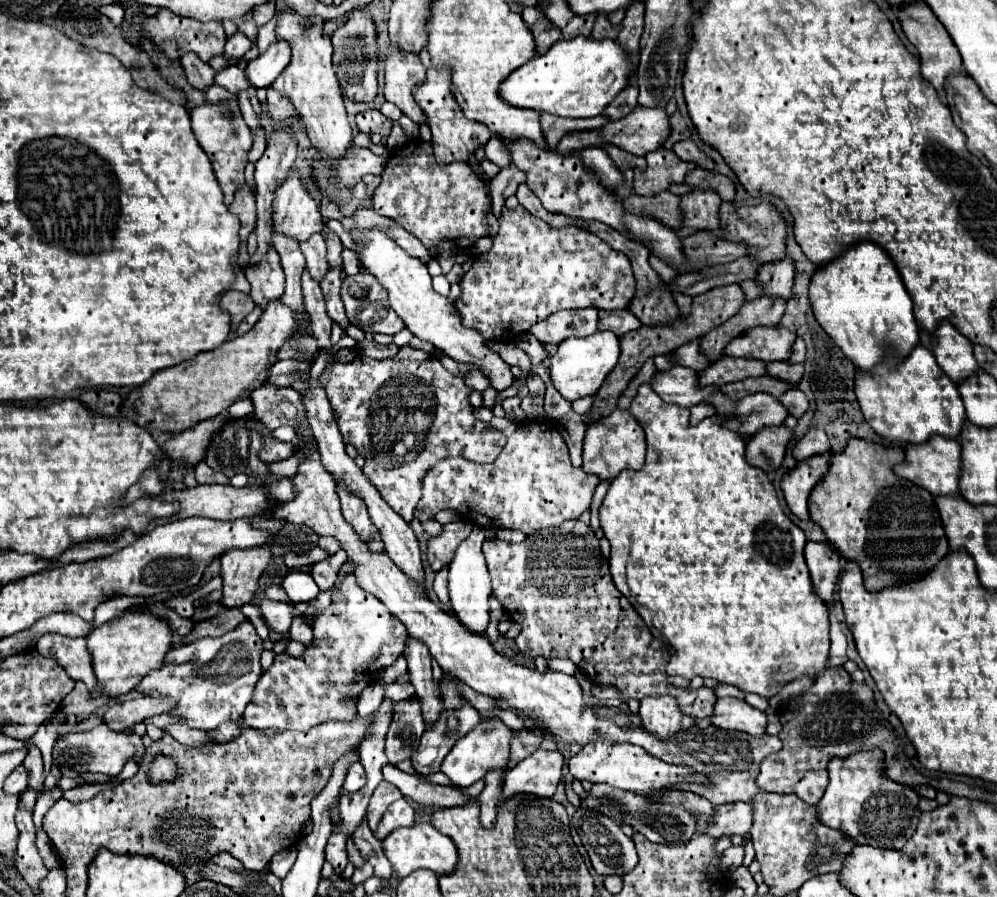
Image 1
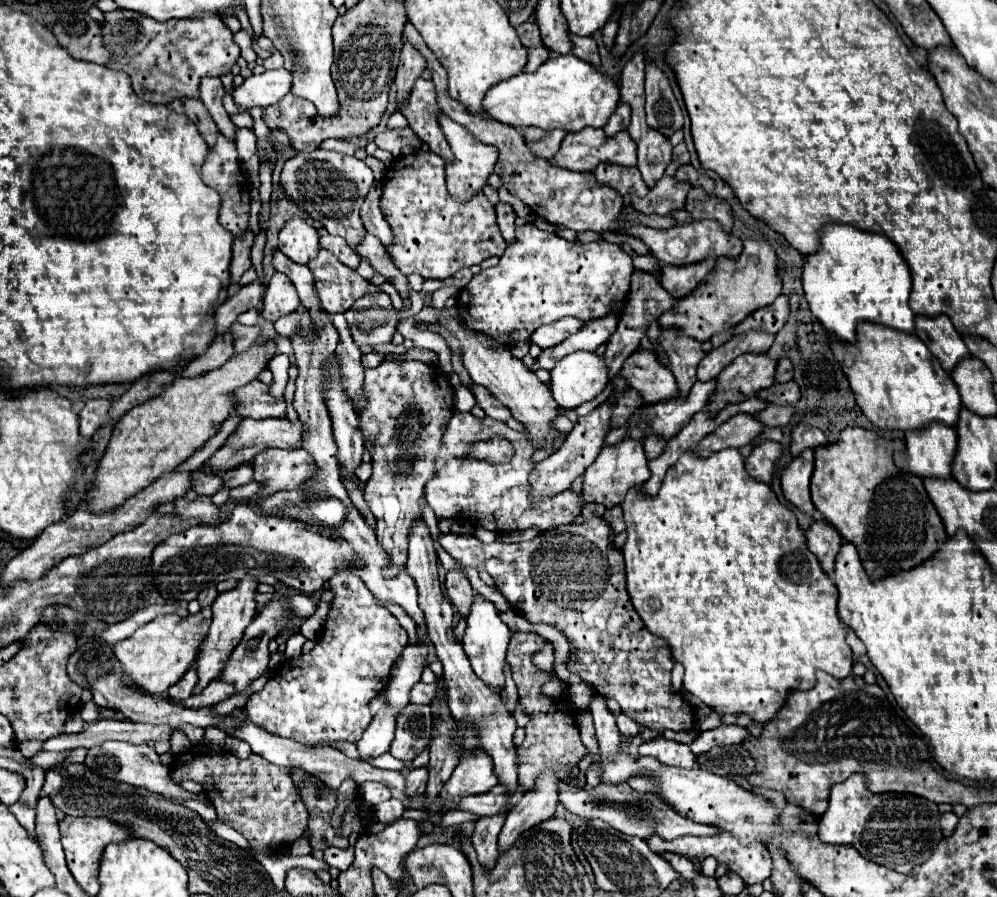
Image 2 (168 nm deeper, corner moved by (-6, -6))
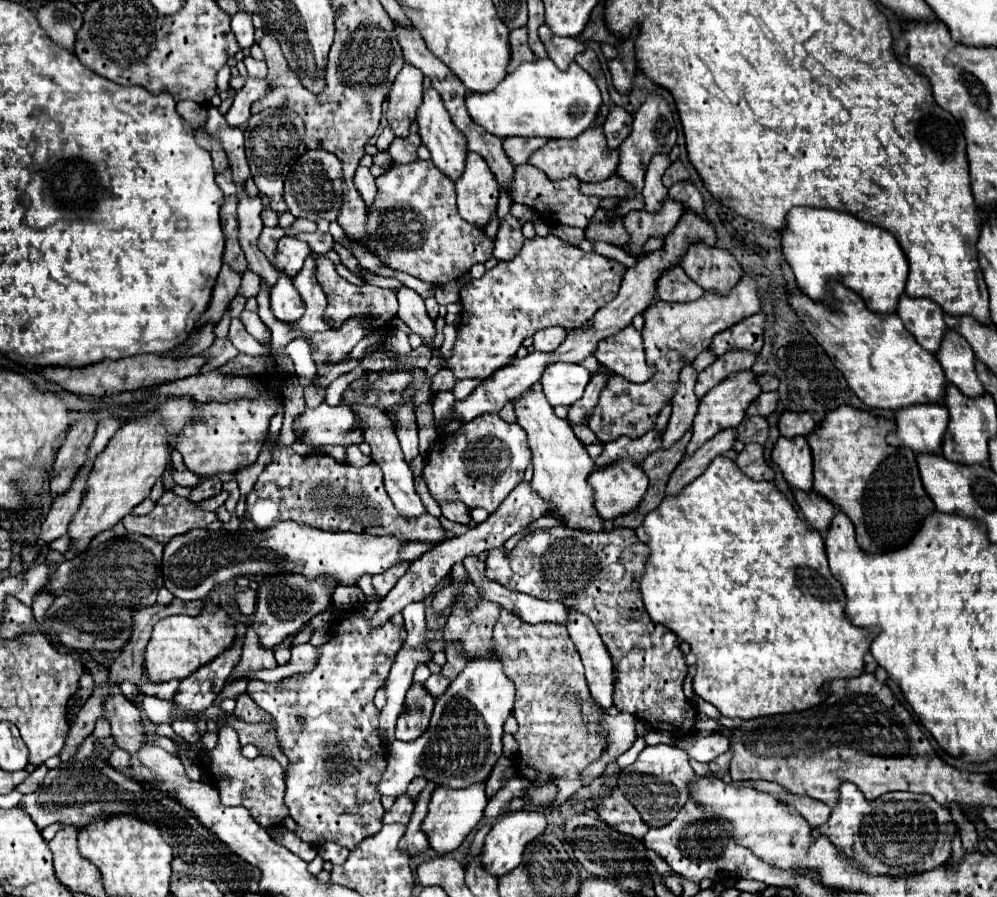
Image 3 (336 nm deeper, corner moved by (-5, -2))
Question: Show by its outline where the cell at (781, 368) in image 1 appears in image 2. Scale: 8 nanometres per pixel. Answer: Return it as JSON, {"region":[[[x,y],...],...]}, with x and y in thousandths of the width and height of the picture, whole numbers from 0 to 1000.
{"region":[[[790,425],[790,427],[776,427],[774,431],[766,434],[760,438],[762,443],[770,445],[772,449],[780,449],[780,452],[792,452],[798,449],[802,445],[802,431],[798,429],[798,425]]]}

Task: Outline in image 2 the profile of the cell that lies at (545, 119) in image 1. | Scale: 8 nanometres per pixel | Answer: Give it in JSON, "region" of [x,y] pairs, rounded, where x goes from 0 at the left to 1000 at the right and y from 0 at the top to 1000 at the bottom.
{"region":[[[528,142],[524,146],[530,164],[546,177],[554,177],[558,173],[568,148],[570,146],[542,146],[542,142]]]}

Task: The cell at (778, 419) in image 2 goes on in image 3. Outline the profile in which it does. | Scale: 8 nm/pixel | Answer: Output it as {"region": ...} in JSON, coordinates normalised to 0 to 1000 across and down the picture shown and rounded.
{"region":[[[747,465],[743,469],[743,474],[739,476],[739,492],[743,494],[761,494],[765,496],[765,492],[769,492],[771,487],[771,474],[765,465]]]}

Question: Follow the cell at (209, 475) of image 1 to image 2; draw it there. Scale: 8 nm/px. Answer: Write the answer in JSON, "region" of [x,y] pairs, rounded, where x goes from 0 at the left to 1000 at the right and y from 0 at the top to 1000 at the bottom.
{"region":[[[193,527],[193,545],[199,550],[199,552],[205,552],[205,554],[213,554],[215,550],[219,550],[221,545],[225,543],[223,534],[219,530],[195,530]]]}

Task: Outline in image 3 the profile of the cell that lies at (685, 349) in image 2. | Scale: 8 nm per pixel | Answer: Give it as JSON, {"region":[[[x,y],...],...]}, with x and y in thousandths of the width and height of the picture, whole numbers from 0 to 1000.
{"region":[[[693,407],[685,409],[683,423],[681,423],[681,434],[679,434],[675,449],[673,449],[675,460],[673,460],[667,483],[663,487],[665,501],[669,501],[669,498],[673,498],[673,494],[681,492],[685,487],[685,483],[689,478],[693,478],[693,474],[695,474],[695,465],[697,465],[697,458],[701,452],[701,445],[695,438],[697,423],[699,423],[699,414]]]}

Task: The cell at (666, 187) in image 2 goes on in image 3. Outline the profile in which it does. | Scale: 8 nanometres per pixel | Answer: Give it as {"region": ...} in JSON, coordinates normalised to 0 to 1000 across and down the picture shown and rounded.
{"region":[[[669,222],[663,231],[663,235],[659,237],[649,237],[649,235],[635,235],[631,237],[625,249],[627,255],[631,260],[631,280],[635,284],[645,284],[645,273],[653,266],[653,264],[669,264],[673,260],[673,255],[677,253],[677,249],[681,246],[681,242],[685,240],[685,229],[679,224]]]}

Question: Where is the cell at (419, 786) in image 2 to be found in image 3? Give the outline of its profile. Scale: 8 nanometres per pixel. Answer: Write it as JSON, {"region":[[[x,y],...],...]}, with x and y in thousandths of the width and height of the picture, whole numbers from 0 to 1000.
{"region":[[[402,886],[402,889],[394,895],[394,900],[386,906],[384,915],[386,915],[386,918],[404,918],[404,920],[408,920],[410,913],[412,913],[414,900],[416,900],[414,893],[412,893],[408,886]]]}

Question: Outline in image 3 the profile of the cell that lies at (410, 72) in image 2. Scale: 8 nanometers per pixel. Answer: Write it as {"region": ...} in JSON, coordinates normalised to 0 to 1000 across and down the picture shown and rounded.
{"region":[[[406,72],[398,84],[392,104],[390,104],[390,119],[388,119],[388,139],[396,148],[396,153],[406,155],[410,151],[410,142],[416,135],[416,126],[420,115],[424,113],[424,81],[414,75]]]}

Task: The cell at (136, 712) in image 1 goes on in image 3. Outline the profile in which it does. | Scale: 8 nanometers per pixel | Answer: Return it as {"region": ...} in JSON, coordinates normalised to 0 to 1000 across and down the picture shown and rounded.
{"region":[[[248,697],[248,706],[244,712],[244,730],[242,730],[242,739],[234,746],[234,753],[238,757],[242,757],[248,748],[260,748],[260,746],[274,746],[278,744],[278,737],[274,732],[274,726],[264,726],[264,721],[260,721],[260,712],[256,708],[254,697]]]}

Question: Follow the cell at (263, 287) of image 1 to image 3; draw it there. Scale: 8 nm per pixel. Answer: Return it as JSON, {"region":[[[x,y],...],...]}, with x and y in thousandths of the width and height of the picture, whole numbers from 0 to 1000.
{"region":[[[282,307],[278,318],[272,322],[272,347],[284,360],[296,360],[304,353],[304,336],[300,333],[292,311],[286,307]]]}

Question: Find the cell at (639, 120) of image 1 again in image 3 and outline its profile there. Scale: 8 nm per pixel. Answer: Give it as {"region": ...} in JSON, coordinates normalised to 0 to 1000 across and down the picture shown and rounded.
{"region":[[[591,142],[585,146],[585,151],[579,151],[577,155],[553,155],[549,157],[543,166],[539,166],[533,175],[531,182],[539,188],[543,188],[551,200],[569,200],[577,195],[583,202],[589,204],[599,204],[601,200],[609,200],[617,195],[619,182],[621,182],[621,171],[609,166],[609,157],[605,151],[603,142]]]}

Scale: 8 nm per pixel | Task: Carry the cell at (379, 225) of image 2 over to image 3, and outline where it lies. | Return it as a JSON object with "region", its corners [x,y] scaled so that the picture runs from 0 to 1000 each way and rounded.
{"region":[[[362,184],[358,186],[358,191],[356,191],[356,208],[360,211],[364,224],[368,229],[372,229],[374,222],[376,222],[378,208],[376,208],[376,197],[372,195],[372,191],[368,186],[362,186]]]}

